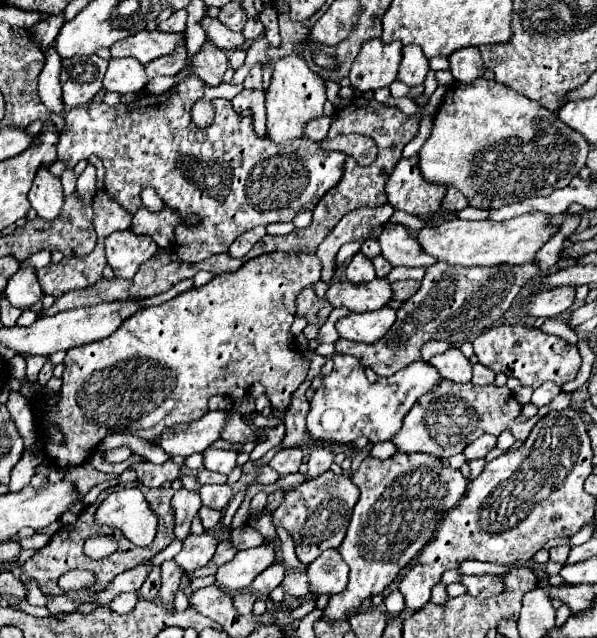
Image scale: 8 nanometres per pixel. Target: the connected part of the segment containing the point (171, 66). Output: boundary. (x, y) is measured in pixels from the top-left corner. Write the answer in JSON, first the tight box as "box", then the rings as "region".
{"box":[144,48,186,82],"region":[[[178,48],[178,52],[174,52],[174,56],[166,56],[166,58],[152,60],[144,68],[146,68],[148,82],[152,82],[154,78],[160,78],[160,76],[174,76],[184,66],[186,66],[186,48]]]}

